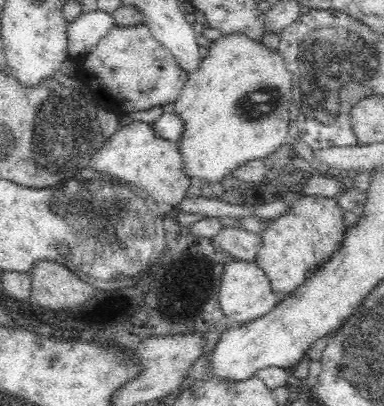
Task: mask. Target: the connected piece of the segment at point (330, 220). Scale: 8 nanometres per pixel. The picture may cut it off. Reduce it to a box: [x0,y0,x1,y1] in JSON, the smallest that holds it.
[256,195,344,297]

